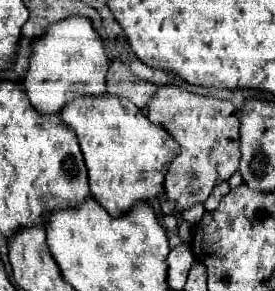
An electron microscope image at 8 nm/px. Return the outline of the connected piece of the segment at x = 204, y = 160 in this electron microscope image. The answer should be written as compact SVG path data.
M162 86L156 92L156 98L148 104L148 118L168 130L180 146L180 154L170 164L164 182L166 200L174 202L180 214L204 202L216 184L226 182L238 170L240 120L232 102L196 96L180 86Z

